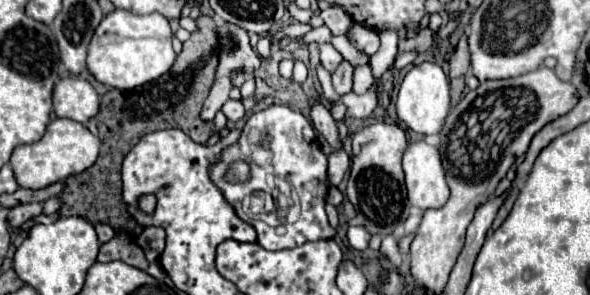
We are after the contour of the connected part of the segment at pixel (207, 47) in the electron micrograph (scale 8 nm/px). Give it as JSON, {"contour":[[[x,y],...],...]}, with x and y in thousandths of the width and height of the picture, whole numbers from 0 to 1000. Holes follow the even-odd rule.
{"contour":[[[353,54],[336,61],[336,108],[329,108],[315,142],[308,176],[302,183],[292,237],[271,258],[247,292],[227,305],[186,305],[173,325],[166,407],[166,468],[173,481],[169,529],[156,569],[119,597],[108,624],[102,658],[105,698],[98,712],[102,732],[139,732],[156,759],[180,753],[197,786],[214,780],[224,800],[234,800],[241,773],[231,746],[217,725],[214,692],[207,685],[207,617],[203,617],[203,563],[220,515],[220,502],[247,454],[281,434],[308,434],[329,481],[349,481],[363,454],[363,414],[346,414],[339,400],[342,353],[353,325],[353,305],[363,278],[363,231],[366,231],[366,169],[369,142],[363,122],[366,75]],[[227,346],[227,353],[217,353]],[[176,658],[180,658],[180,712],[176,712]]]}

